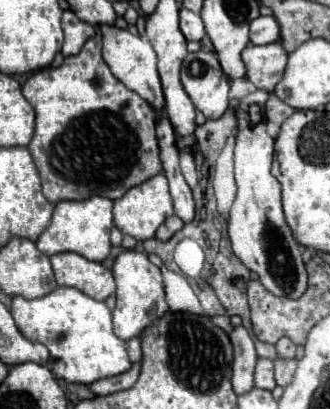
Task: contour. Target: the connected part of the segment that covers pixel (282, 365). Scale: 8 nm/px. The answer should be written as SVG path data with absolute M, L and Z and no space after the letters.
M276 358L274 360L274 376L276 376L276 384L278 386L288 386L292 380L292 374L296 370L296 360L282 360Z

